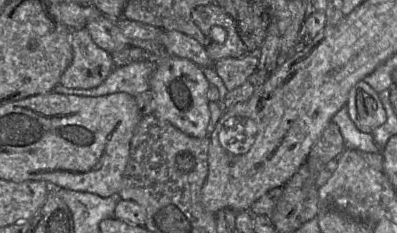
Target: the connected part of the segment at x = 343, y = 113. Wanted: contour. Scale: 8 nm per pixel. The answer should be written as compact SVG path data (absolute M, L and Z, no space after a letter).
M344 105L332 118L340 129L345 143L345 149L354 149L358 152L381 153L372 133L360 131L349 116L347 105Z

